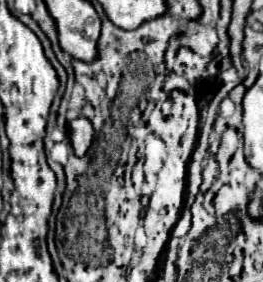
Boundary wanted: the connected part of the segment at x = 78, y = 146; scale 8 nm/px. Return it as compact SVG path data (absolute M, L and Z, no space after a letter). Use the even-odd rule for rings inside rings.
M79 116L75 120L69 120L69 140L73 146L73 152L77 156L83 156L93 140L93 126L87 118Z

